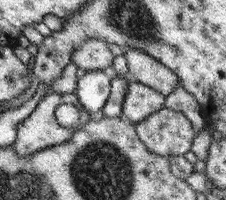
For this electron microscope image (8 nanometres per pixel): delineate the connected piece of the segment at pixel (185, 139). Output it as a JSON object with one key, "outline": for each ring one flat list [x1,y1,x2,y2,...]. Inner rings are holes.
{"outline":[[162,106,142,121,133,124,138,139,152,153,182,155,192,145,192,125,180,112]]}

